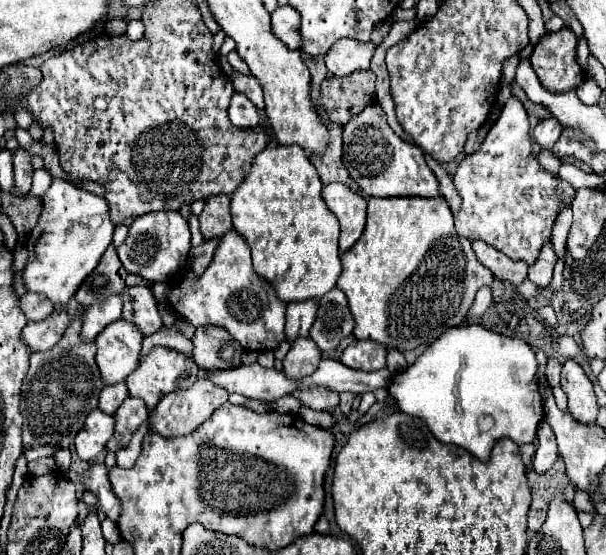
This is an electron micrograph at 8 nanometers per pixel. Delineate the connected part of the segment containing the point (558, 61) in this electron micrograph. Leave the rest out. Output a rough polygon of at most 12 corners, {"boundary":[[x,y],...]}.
{"boundary":[[570,27],[546,33],[530,57],[550,91],[578,87]]}

